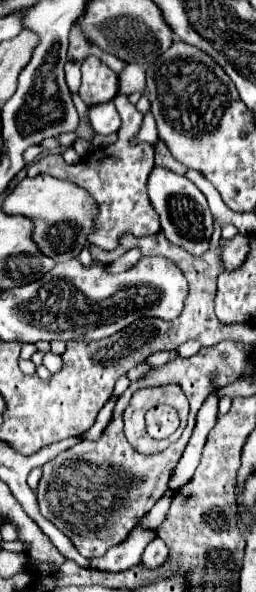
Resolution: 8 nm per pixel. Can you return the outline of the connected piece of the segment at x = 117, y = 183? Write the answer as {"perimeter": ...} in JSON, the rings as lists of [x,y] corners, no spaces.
{"perimeter":[[[116,95],[113,103],[121,118],[116,143],[92,151],[76,165],[66,165],[62,155],[48,153],[46,157],[38,159],[34,165],[28,167],[28,177],[36,177],[38,173],[50,173],[56,179],[66,179],[84,187],[96,199],[100,213],[96,219],[96,231],[88,235],[88,241],[106,251],[116,249],[124,233],[130,233],[134,237],[144,237],[160,231],[158,215],[146,195],[146,179],[154,167],[154,145],[136,139],[142,125],[142,113],[130,103],[128,97]]]}

